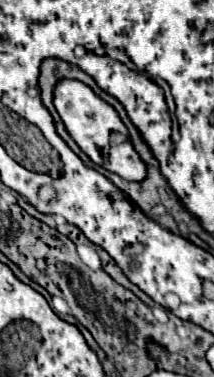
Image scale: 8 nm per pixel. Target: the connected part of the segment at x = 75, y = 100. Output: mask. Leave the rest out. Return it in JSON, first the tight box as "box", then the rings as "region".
{"box":[55,80,147,182],"region":[[[61,80],[55,86],[55,108],[65,122],[67,132],[79,144],[79,148],[99,166],[109,172],[119,174],[129,182],[141,182],[147,178],[147,164],[141,160],[137,150],[131,144],[131,136],[117,110],[101,100],[87,84],[79,80]]]}

